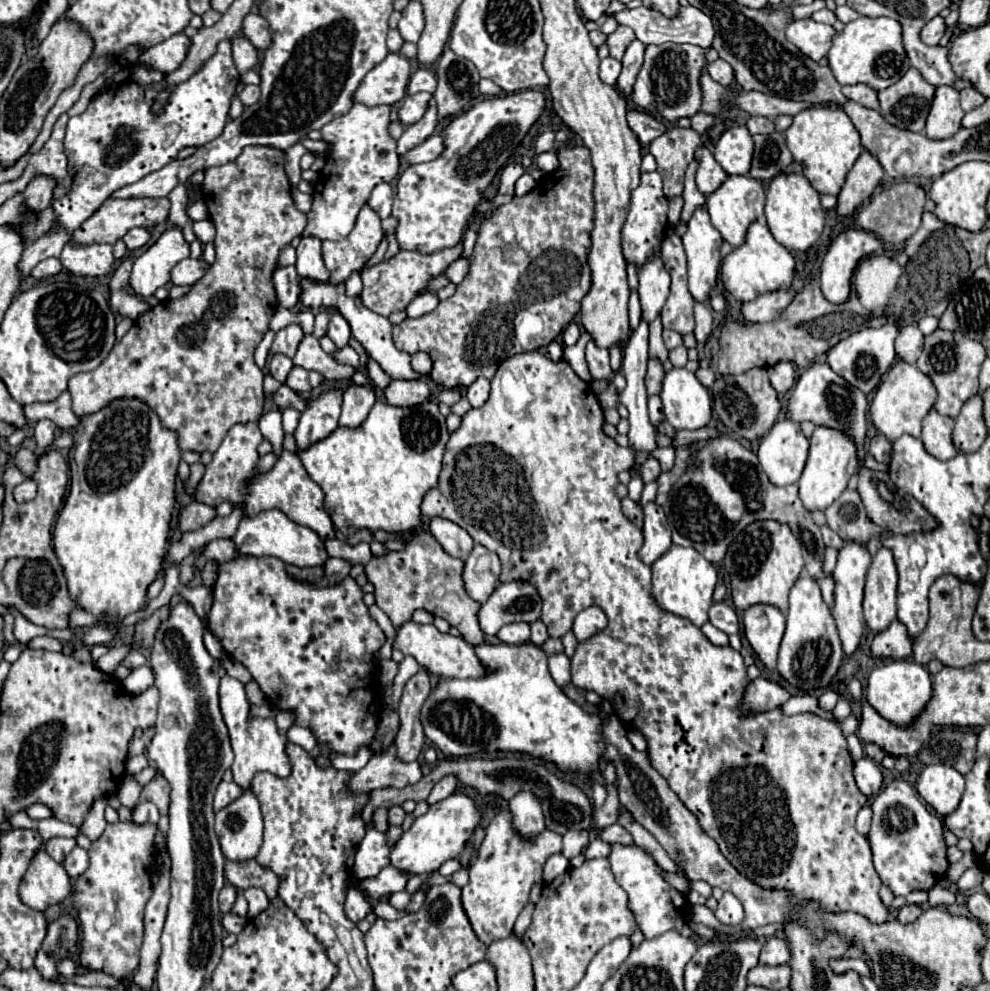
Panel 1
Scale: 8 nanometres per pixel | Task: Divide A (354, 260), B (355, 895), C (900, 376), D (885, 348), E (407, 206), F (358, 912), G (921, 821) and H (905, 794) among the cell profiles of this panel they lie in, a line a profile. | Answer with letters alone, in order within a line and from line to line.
A
B F
C
D
E
G H

